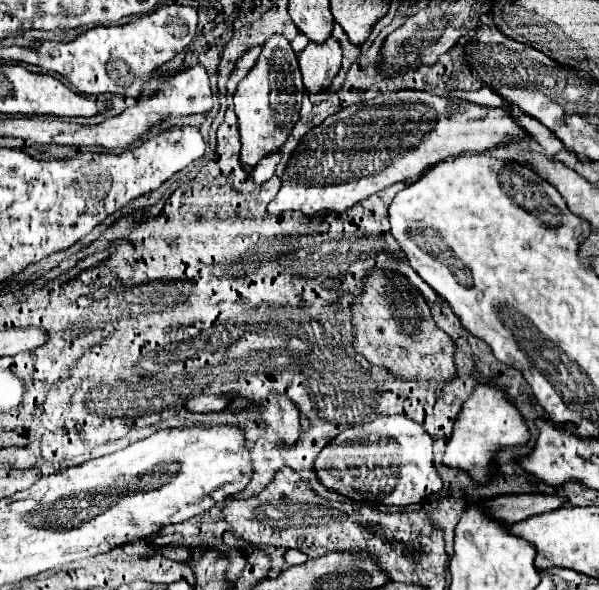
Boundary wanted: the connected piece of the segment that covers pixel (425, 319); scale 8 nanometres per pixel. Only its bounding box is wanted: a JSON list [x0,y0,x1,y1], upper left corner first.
[351,269,457,383]

